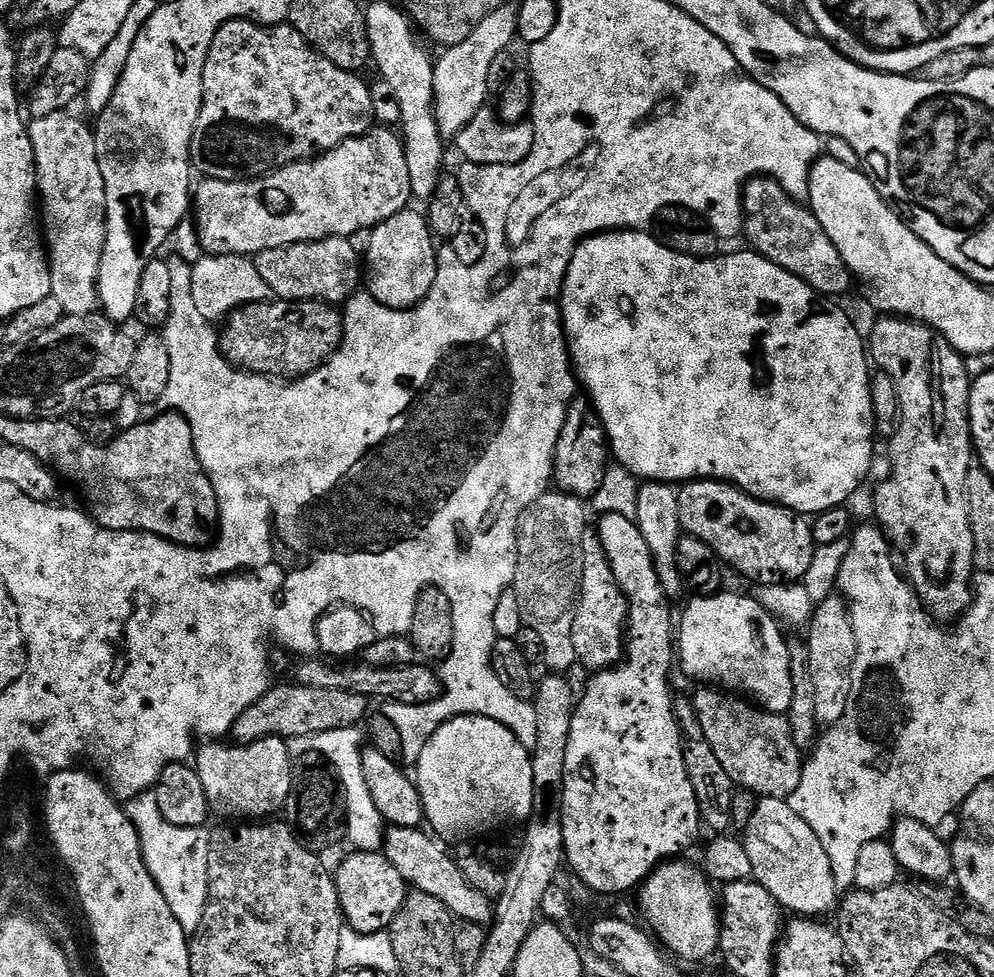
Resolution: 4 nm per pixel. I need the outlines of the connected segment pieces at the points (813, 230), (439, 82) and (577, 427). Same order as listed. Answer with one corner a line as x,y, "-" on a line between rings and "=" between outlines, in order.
757,176
744,185
744,230
743,235
753,249
770,262
782,266
790,274
802,278
815,292
825,298
840,298
854,288
852,271
842,262
838,246
826,238
826,230
818,222
811,207
796,200
777,180
=
509,2
494,14
490,14
478,25
478,30
466,38
466,42
458,42
458,46
444,48
439,60
434,64
434,96
436,98
436,121
440,126
440,133
445,138
455,138
460,131
478,114
478,110
485,107
486,98
489,99
486,77
490,74
490,62
498,58
498,54
509,51
513,46
512,40
517,39
518,14
517,5
=
587,398
573,399
568,408
568,417
562,426
562,434
558,438
558,446
554,450
552,459
555,487
559,491
568,492
571,496
592,498
602,486
609,465
608,434
604,431
604,426
600,423
600,417
592,407
591,400

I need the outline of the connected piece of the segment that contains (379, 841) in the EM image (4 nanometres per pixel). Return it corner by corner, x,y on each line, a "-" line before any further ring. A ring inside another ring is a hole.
359,727
347,728
346,730
328,731
326,734
307,736
306,738
292,739
288,741
288,752
293,761
300,760
306,753
320,753
329,760
343,786
344,796
347,798
348,823
346,825
346,836
352,839
352,848
362,852
375,852
383,845
386,823
372,798
365,781
362,760
363,749
366,742
365,735

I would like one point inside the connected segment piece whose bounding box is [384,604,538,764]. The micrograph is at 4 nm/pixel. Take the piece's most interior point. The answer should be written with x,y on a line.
470,686

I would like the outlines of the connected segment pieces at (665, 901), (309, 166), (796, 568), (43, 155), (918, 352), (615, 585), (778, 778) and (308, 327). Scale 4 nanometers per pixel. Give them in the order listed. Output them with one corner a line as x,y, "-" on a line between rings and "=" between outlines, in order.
673,858
661,863
644,881
638,895
640,908
648,919
647,927
675,957
681,961
708,960
719,953
722,912
718,907
717,889
703,867
696,865
695,868
687,864
684,858
=
376,126
365,136
350,138
313,160
299,160
297,164
288,164
255,178
201,179
194,188
194,223
205,253
255,258
266,250
288,244
305,244
331,236
356,238
359,232
367,233
407,209
412,200
410,170
406,170
403,139
393,132
=
689,480
679,493
681,529
706,542
731,571
733,568
741,572
753,585
803,581
814,551
812,525
803,515
766,500
756,500
735,484
722,480
=
67,111
37,116
28,124
28,137
34,146
34,158
36,159
36,187
38,189
38,200
42,205
42,235
46,241
46,251
48,254
48,269
52,275
52,296
62,302
65,313
70,316
91,316
97,311
100,303
98,294
98,280
100,278
100,267
102,266
102,256
106,246
106,182
102,182
102,170
98,166
98,154
96,153
96,138
91,127
88,128
76,116
68,116
=
885,315
883,318
880,318
880,321
878,321
877,324
873,326
872,337
869,335
866,340
866,348
867,351
870,353
871,363
875,365
875,367
879,369
879,371
884,372
886,375
888,375
889,378
892,379
892,381
894,382
894,386
896,387
896,389
898,390
898,394
900,395
900,429
898,430
898,434
894,437
891,437
890,440
890,444
892,444
892,477
890,477
889,480
882,481
880,484
880,489
878,489
876,492
876,516
878,519
880,519
880,521
878,521
879,527
882,529
884,535
888,537
891,547
895,549
895,551
898,553
899,559
902,561
903,571
906,573
906,579
908,583
911,584
912,589
915,590
916,596
920,599
920,603
928,609
929,613
931,613
931,615
935,617
937,621
959,621
960,617
968,611
969,606
972,604
972,598
974,595
974,565
976,563
976,551
974,550
974,534
972,533
970,510
968,509
968,495
966,494
966,478
968,477
968,471
970,471
974,466
974,445
972,442
972,427
970,426
970,422
968,421
968,399
970,398
970,394
972,393
972,380
970,379
970,375
968,376
967,366
964,365
967,364
965,357
961,356
959,352
955,352
954,349
950,346
950,342
946,342
946,338
942,338
941,336
939,336
938,333
933,330
933,328
928,328
925,324
918,324
915,320
905,320
898,316
889,315
=
589,534
582,538
582,586
580,601
574,614
574,654
581,665
603,670
615,668
626,656
626,629
629,602
620,584
614,578
610,558
602,546
599,535
=
704,686
699,690
701,692
697,696
693,695
691,701
698,714
702,734
706,734
710,750
718,754
718,762
722,762
722,770
730,774
733,785
737,789
750,790
757,798
773,796
787,800
792,796
794,790
798,790
805,761
800,747
794,742
787,715
766,712
739,695
712,686
=
321,300
248,304
227,317
224,326
224,332
219,333
219,346
231,364
256,376
281,382
299,380
301,376
317,372
339,350
344,340
341,309

